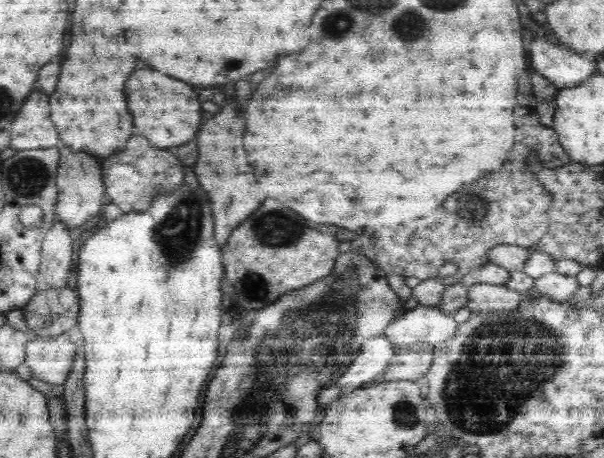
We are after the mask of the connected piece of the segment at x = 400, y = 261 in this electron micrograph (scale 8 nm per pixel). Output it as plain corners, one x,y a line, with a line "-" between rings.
516,107
514,111
516,119
516,143
502,167
496,167
492,175
486,175
484,179
478,179
470,185
464,185
456,195
450,195
434,213
434,217
422,217
416,219
414,223
406,225
394,225
394,227
382,227
374,235
378,237
368,237
366,233
351,240
351,247
355,253
364,255
371,263
374,263
383,274
396,274
404,277
418,277
420,281
438,278
438,272
446,263
453,263
458,266
458,271
446,276
443,282
449,286
460,282
463,275
473,271
475,268
488,265
488,251
495,245
514,244
520,247
534,247
544,232
548,231
549,219
548,208
553,200
549,192
539,183
538,170
535,170
533,162
539,169
556,169
571,163
568,153
560,146
556,131
553,128
545,127
540,122
535,108

